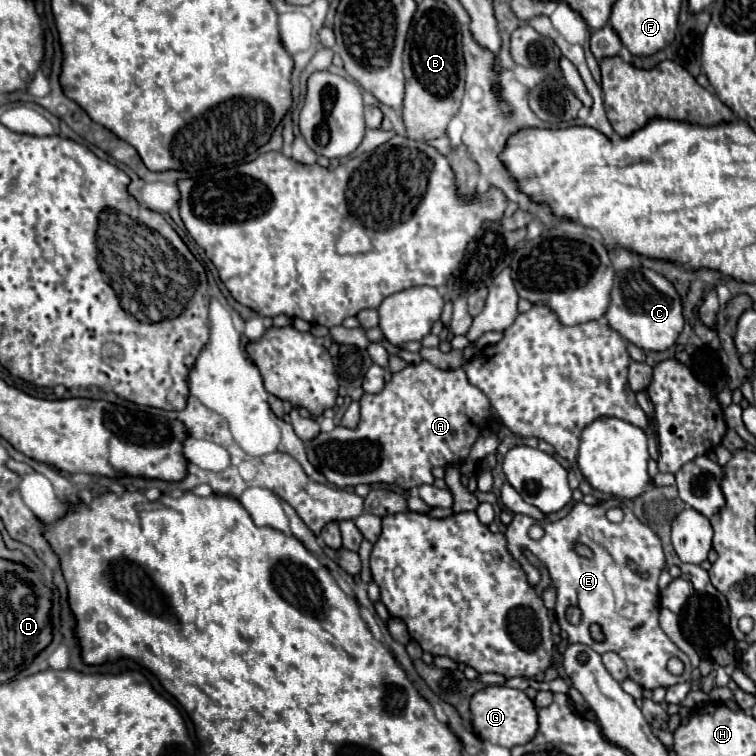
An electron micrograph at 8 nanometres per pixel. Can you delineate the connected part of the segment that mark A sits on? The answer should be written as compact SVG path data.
M422 361L420 365L406 365L402 371L394 373L380 393L364 393L360 407L362 419L356 429L336 425L330 433L318 433L306 443L308 461L336 487L388 483L414 489L424 483L434 483L432 467L446 467L464 461L482 429L490 423L490 401L468 381L466 373L462 369L438 369L428 361Z

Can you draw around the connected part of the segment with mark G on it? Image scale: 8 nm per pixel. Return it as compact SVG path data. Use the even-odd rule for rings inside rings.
M504 685L486 687L470 699L470 709L472 709L474 731L484 741L502 745L506 749L512 749L516 745L524 745L524 743L532 741L538 731L538 709L534 707L532 699L520 689L510 689Z

